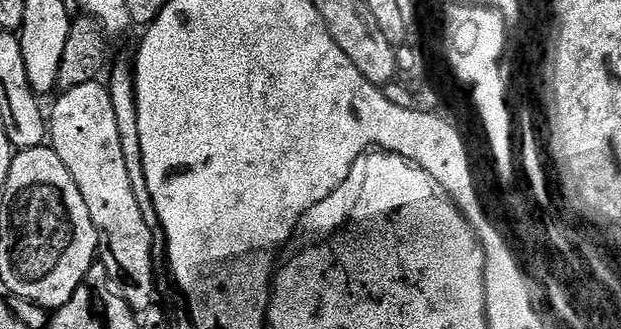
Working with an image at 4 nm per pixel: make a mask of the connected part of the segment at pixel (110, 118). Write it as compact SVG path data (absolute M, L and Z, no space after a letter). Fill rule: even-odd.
M95 80L71 90L63 90L57 96L59 98L55 100L54 107L51 110L49 107L48 110L48 142L56 156L64 160L64 168L68 168L72 180L76 180L76 188L80 188L80 196L84 196L84 204L88 204L88 216L92 216L92 224L98 233L97 257L100 264L131 311L149 310L156 302L156 283L152 268L153 230L144 224L143 213L136 204L135 193L132 192L132 184L128 180L116 115L107 87L101 81Z

